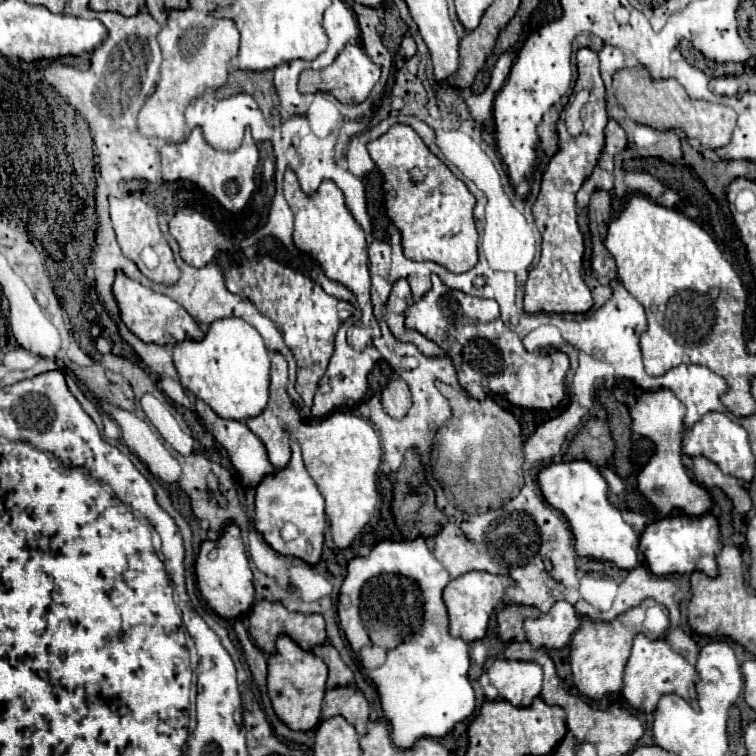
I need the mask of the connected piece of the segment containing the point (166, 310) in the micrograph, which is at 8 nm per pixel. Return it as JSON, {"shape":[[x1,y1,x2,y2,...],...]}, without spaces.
{"shape":[[117,272,117,280,113,284,113,294,117,298,117,304,121,308,121,318,125,320,125,326,139,336,143,342,151,342,151,344,177,344,183,340,203,340,205,334,201,330,201,326,171,298,153,292,151,288,145,288,143,284,129,280,127,276,121,276,121,272]]}

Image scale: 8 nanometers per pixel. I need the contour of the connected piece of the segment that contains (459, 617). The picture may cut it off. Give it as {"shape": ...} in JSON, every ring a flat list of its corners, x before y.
{"shape":[[467,572,465,576,453,578,443,592,443,600,449,612,449,632,457,638,463,638,465,642,481,640,487,632,491,614,501,606,503,594,511,584,513,580,505,576,493,576,487,572]]}

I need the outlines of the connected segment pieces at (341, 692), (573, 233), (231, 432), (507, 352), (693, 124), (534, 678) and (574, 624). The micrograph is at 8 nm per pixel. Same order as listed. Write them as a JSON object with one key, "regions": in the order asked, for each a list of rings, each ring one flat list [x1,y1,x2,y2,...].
{"regions":[[[357,686,333,688,325,692,321,714,325,720,333,716,343,716,349,724,353,724,359,736,365,736,369,722,369,702]],[[583,48,577,52,577,68,579,68,579,78,575,82,573,94,581,90,591,90,589,102,581,110,581,118,585,124,585,132,577,138,567,134,565,128,565,114,561,114,557,122,557,130,561,136,561,152,557,152,541,182,541,192,537,196,537,202,533,206,533,216,535,224,541,232,541,260,539,264,529,272,529,278,525,282,525,312,537,314,537,312,557,312,557,314,581,314,591,310,593,306,593,296,587,284,583,282,581,274,581,264,583,264,583,236,579,232,577,224,577,204,575,204,575,194,583,186,583,182,593,174,603,146,605,146,605,134,603,128,607,124,605,116,605,86,601,80,599,72,599,58,597,52]],[[197,400,197,412,201,412,201,420,205,424,205,428,217,438,217,442,227,450,229,454,229,460,233,464,233,468,237,470,237,474,241,476,241,486,245,490,249,488,257,488,257,484,265,478,265,476,271,476,275,474,275,468,273,464,269,462,269,456,265,452,265,446,261,444,261,440,247,428,245,422,239,422,239,420,225,420,221,416,217,416,203,400]],[[437,274,431,276,433,288,423,296,421,302,415,302,405,310,405,326,409,330,421,332,425,338,433,340,437,346,445,350,451,358,453,368,457,372,461,388,475,400,485,400,491,394,501,394,511,404,529,410,551,410,557,408,559,402,565,398,565,376,569,370,569,358,563,352,549,352,549,354,531,354,523,348,521,338,509,330,499,318,499,304,487,298,475,298,461,290,447,288]],[[643,68,621,70,613,76,615,98,627,116,637,124,647,124,659,132,679,130,687,138,697,138,707,150,727,146,737,124,737,112,723,104,691,100,677,80,651,80]],[[501,658,487,668,487,676,497,688,499,698,511,702,513,706,527,708,541,694,543,670,539,664]],[[555,602,547,614,537,620,525,620,527,640,535,648,559,650,569,644,579,628,579,614,569,602]]]}

